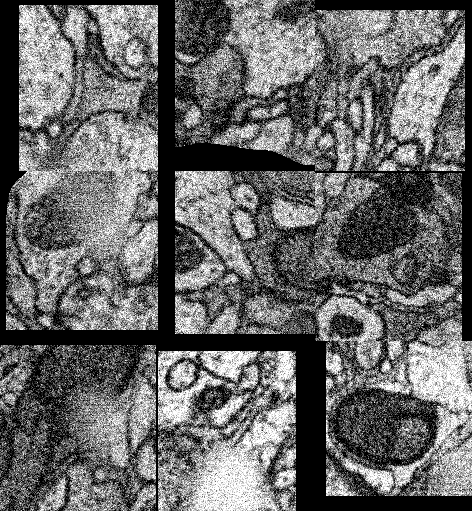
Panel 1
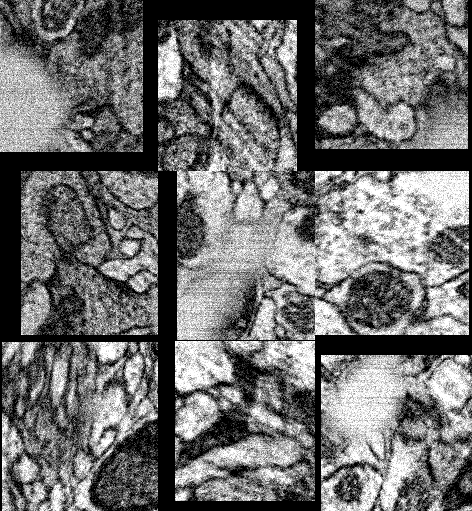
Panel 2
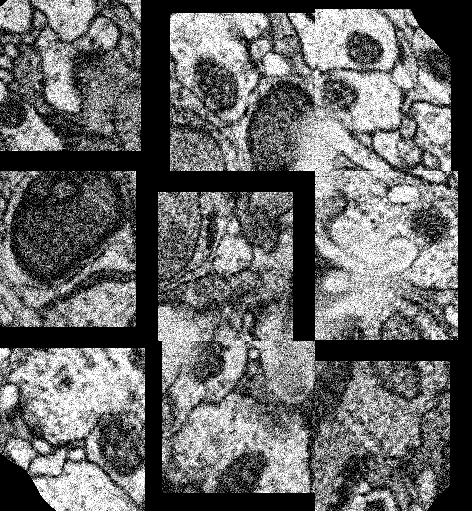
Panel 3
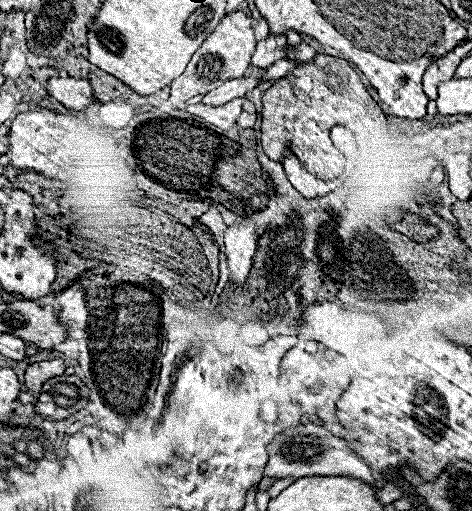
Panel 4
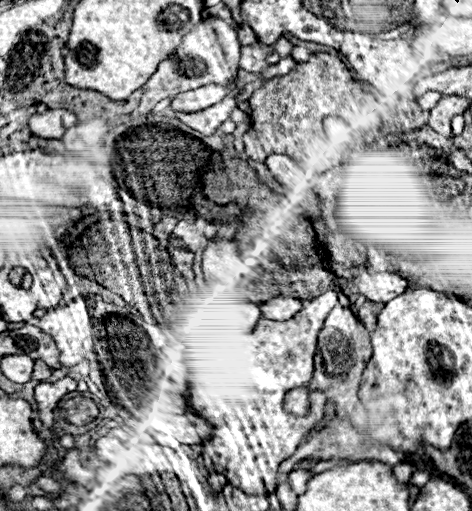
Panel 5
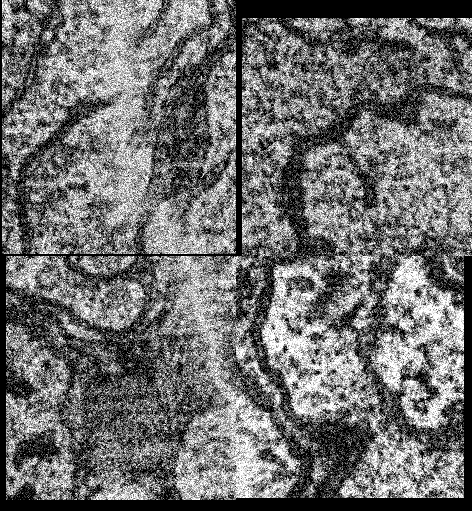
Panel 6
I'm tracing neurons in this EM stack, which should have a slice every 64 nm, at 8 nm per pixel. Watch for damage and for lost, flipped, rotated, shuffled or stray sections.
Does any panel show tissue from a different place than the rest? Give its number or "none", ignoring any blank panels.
6

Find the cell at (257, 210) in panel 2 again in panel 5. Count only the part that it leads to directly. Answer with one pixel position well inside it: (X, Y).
(53, 122)

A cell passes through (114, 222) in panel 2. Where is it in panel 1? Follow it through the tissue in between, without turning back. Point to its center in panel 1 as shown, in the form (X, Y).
(344, 141)

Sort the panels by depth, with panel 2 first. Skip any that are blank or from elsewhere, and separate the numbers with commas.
2, 3, 4, 5, 1

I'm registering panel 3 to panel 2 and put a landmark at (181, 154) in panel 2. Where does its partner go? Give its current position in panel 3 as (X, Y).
(98, 193)

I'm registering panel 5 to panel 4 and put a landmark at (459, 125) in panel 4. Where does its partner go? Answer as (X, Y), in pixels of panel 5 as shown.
(467, 62)

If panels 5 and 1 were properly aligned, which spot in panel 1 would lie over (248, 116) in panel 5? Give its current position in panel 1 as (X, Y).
(107, 469)

